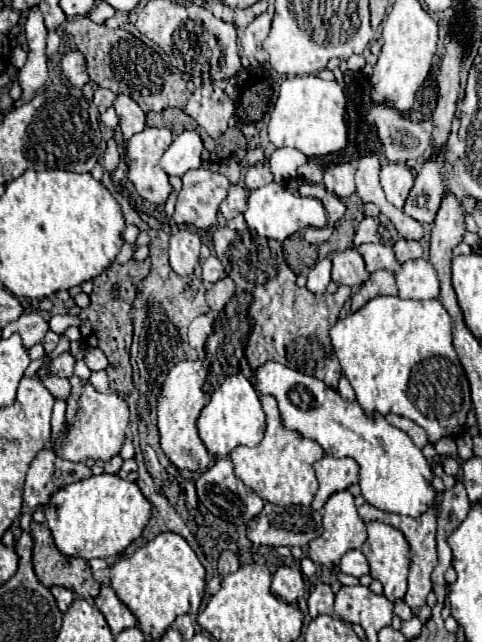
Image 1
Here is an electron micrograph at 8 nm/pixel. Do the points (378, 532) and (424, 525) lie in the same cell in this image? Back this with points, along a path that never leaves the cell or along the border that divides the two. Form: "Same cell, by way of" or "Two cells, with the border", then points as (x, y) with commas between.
Two cells, with the border (366, 523), (377, 521), (394, 526), (399, 532), (403, 533), (403, 536), (405, 536), (409, 543), (410, 570), (407, 593), (403, 599)

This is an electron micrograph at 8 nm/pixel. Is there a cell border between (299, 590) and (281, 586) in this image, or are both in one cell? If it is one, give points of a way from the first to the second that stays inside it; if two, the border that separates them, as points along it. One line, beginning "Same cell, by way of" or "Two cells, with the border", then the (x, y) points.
Same cell, by way of (284, 591)

